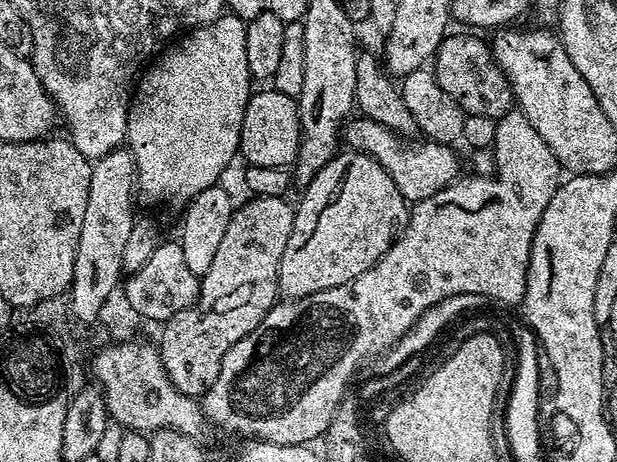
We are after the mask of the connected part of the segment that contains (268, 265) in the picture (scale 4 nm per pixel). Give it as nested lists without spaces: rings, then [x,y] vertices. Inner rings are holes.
[[[252,197],[244,206],[237,208],[230,219],[230,227],[226,227],[226,235],[218,252],[214,255],[214,263],[210,271],[200,278],[200,298],[196,304],[174,314],[163,322],[158,340],[162,367],[166,367],[166,375],[170,375],[170,383],[182,391],[182,395],[203,398],[210,387],[214,387],[214,379],[218,379],[218,371],[222,371],[222,359],[226,359],[226,351],[238,343],[238,339],[246,339],[262,319],[272,310],[280,293],[280,264],[282,251],[286,251],[286,239],[290,239],[290,231],[296,218],[293,206],[282,197]]]

